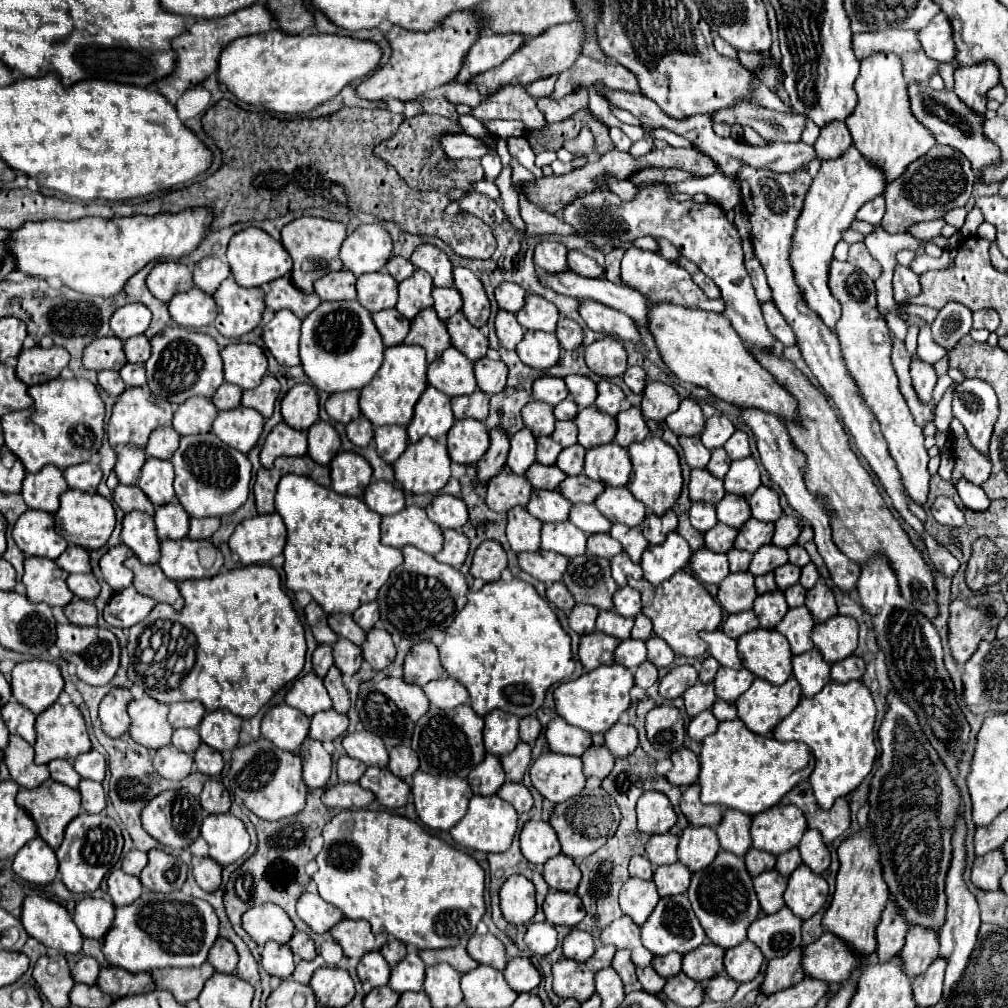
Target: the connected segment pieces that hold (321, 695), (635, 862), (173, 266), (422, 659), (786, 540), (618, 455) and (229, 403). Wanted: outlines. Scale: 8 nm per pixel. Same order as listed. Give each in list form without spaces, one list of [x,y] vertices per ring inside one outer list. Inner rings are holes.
[[[307,673],[301,679],[295,679],[293,687],[285,695],[285,703],[299,709],[307,717],[331,709],[333,701],[323,685],[323,679],[319,679],[315,673]]]
[[[633,857],[629,863],[629,873],[631,873],[631,877],[651,879],[653,877],[653,865],[647,857]]]
[[[179,261],[157,263],[147,275],[147,287],[151,295],[155,295],[159,301],[169,303],[175,293],[181,293],[193,287],[193,273],[187,265]]]
[[[421,641],[413,645],[405,657],[403,669],[405,669],[403,679],[407,683],[415,683],[421,687],[433,679],[447,677],[447,671],[439,661],[439,651],[431,641]]]
[[[781,515],[781,517],[775,521],[773,543],[775,543],[777,547],[787,549],[787,547],[791,547],[791,545],[797,541],[801,529],[803,529],[803,527],[801,527],[801,521],[799,521],[797,517],[793,517],[793,515]]]
[[[615,441],[589,449],[585,455],[585,473],[605,485],[627,485],[631,477],[631,461],[627,449],[619,447]]]
[[[223,383],[215,395],[211,397],[211,401],[215,403],[217,409],[235,409],[241,405],[241,393],[243,389],[237,387],[237,385],[231,385],[231,383]]]

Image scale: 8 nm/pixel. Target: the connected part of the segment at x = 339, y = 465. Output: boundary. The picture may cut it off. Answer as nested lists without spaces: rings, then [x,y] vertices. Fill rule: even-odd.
[[[341,451],[331,461],[331,489],[343,495],[361,497],[365,487],[371,483],[373,469],[369,461],[351,451]]]

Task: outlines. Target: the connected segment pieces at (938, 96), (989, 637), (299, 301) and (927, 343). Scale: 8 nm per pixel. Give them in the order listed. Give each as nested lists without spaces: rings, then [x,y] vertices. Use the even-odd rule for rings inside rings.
[[[909,83],[907,93],[915,119],[933,133],[937,143],[959,149],[971,161],[975,173],[979,173],[987,165],[999,165],[999,149],[989,139],[985,139],[983,119],[979,119],[979,115],[971,115],[971,111],[967,111],[963,103],[959,103],[959,97],[953,91],[935,91],[923,83]]]
[[[957,599],[949,607],[949,649],[953,661],[961,667],[977,651],[981,641],[993,641],[997,625],[1005,619],[1005,601],[997,601],[991,607],[977,603],[973,607],[965,599]]]
[[[279,277],[269,283],[269,291],[265,295],[265,303],[273,311],[291,309],[299,319],[305,319],[313,309],[319,307],[321,299],[315,293],[303,293],[299,291],[289,277]]]
[[[927,325],[919,329],[917,355],[919,355],[923,361],[931,363],[931,365],[935,365],[939,359],[943,359],[943,357],[947,355],[947,351],[945,351],[943,347],[939,347],[939,345],[933,343],[933,339],[931,339],[931,329],[929,329]]]

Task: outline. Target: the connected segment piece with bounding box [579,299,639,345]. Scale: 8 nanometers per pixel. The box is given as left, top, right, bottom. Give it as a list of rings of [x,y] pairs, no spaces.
[[[581,299],[579,315],[593,331],[599,331],[603,335],[613,335],[623,341],[633,341],[635,345],[639,343],[639,333],[635,329],[633,319],[629,315],[623,315],[621,311],[615,311],[591,299]]]

